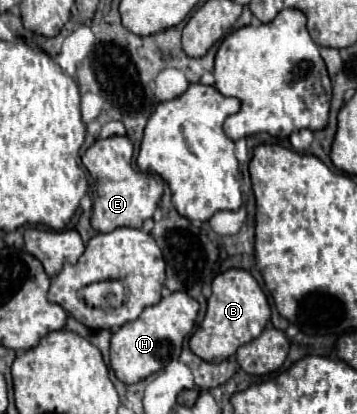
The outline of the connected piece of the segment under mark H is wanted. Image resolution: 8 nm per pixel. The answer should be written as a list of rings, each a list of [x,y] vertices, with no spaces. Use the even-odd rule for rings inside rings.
[[[176,291],[162,297],[158,305],[146,307],[136,321],[122,325],[112,335],[110,347],[110,367],[114,369],[116,377],[124,383],[138,383],[166,367],[170,361],[178,359],[182,353],[184,337],[192,335],[194,331],[198,309],[200,305],[196,299],[192,299],[184,291]]]

